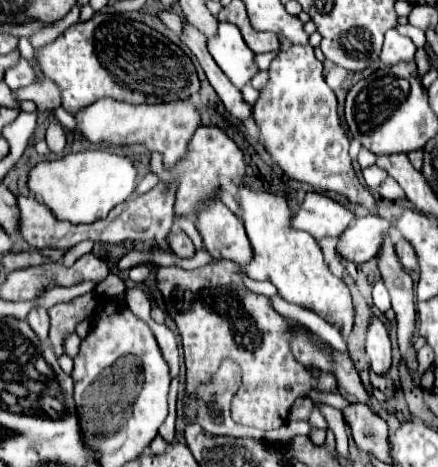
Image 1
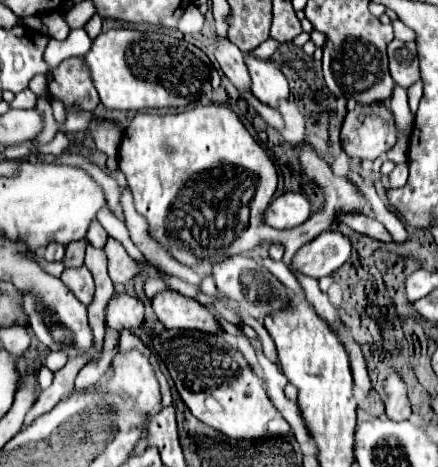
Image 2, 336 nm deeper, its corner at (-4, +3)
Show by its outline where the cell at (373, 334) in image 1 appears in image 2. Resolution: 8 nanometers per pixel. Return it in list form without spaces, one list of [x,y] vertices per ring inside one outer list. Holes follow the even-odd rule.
[[[390,374],[386,378],[386,394],[388,398],[384,400],[384,405],[387,417],[396,422],[408,420],[412,408],[406,396],[406,384],[398,374]]]

